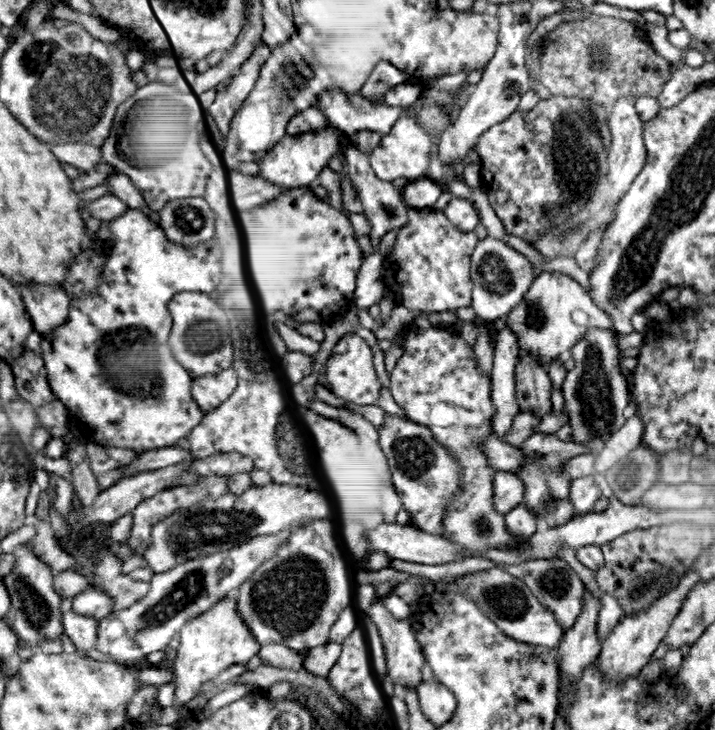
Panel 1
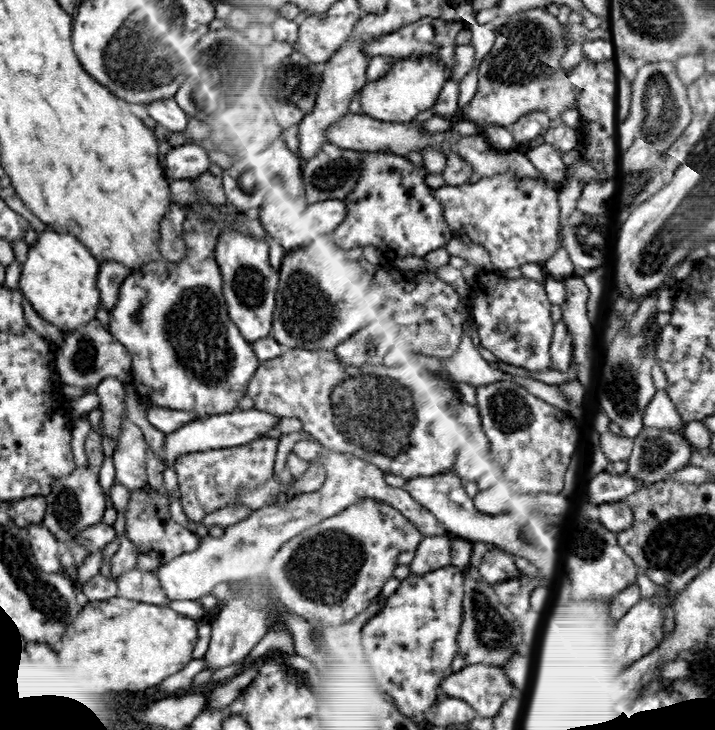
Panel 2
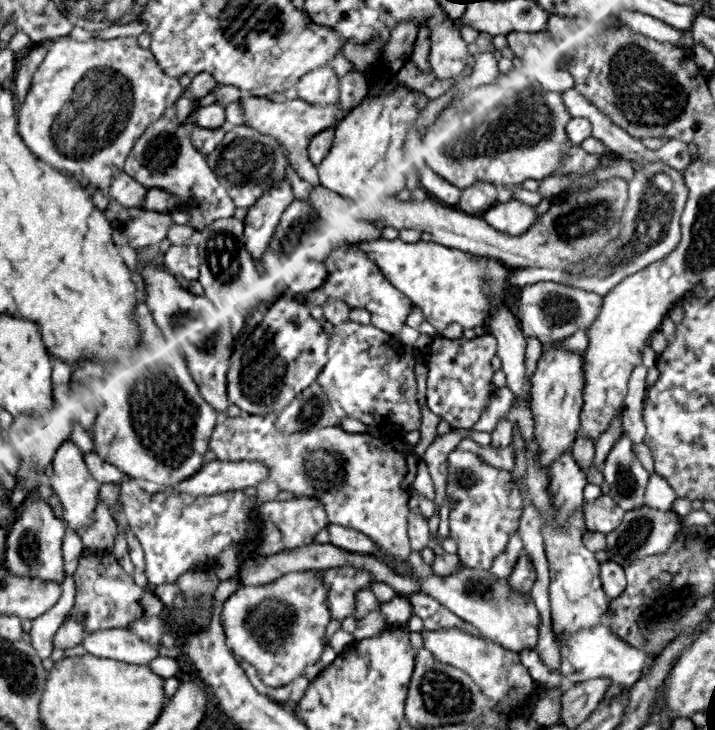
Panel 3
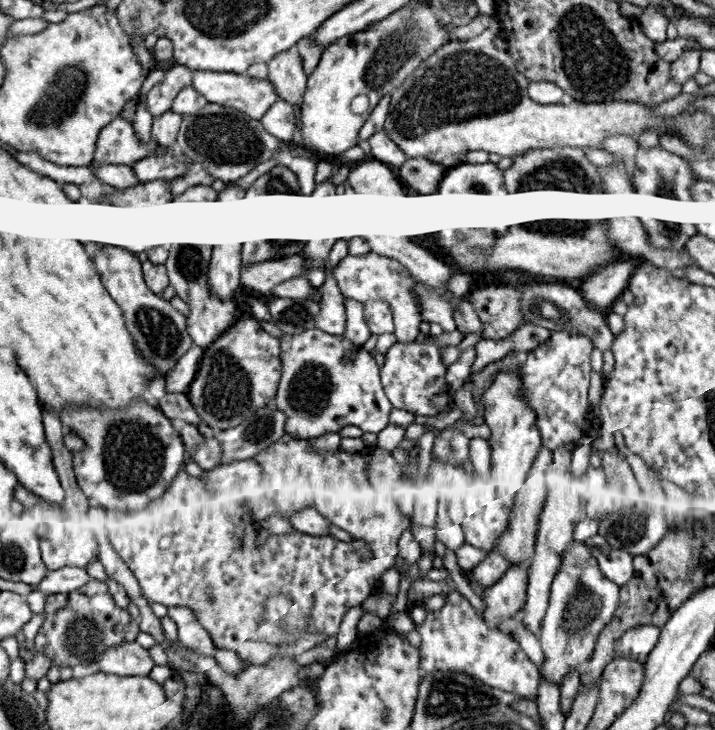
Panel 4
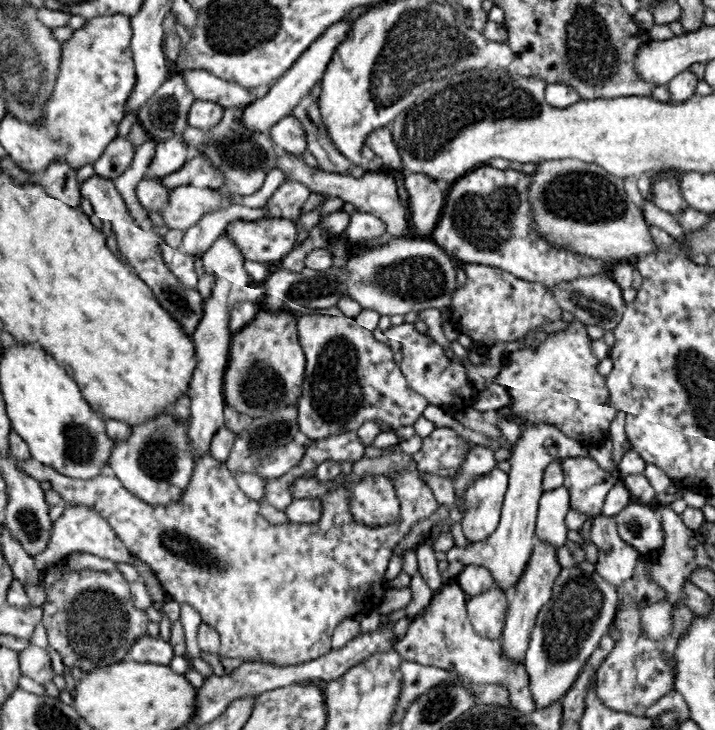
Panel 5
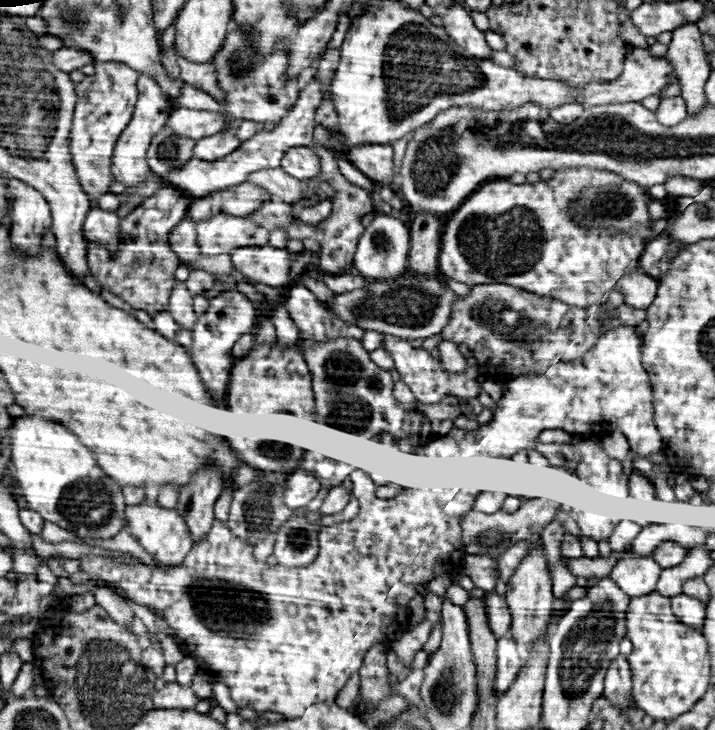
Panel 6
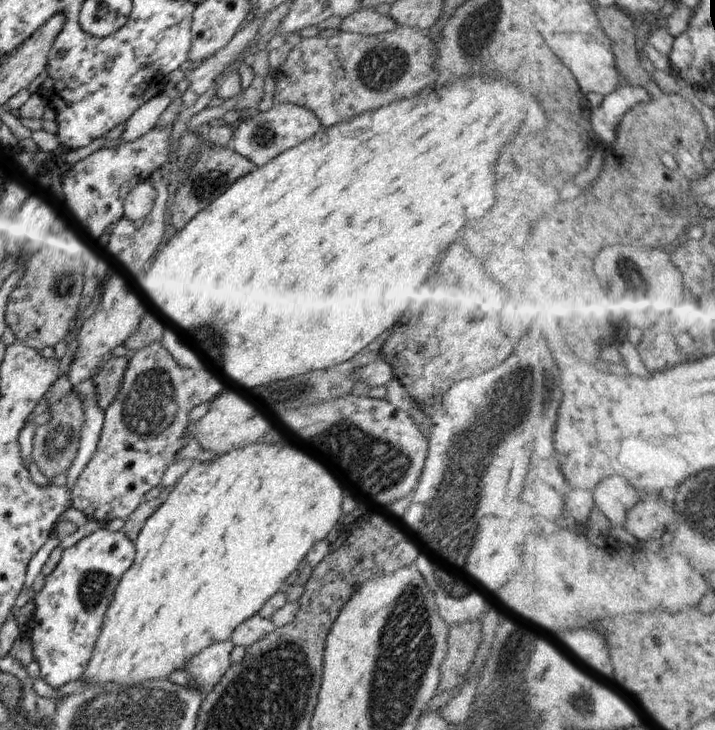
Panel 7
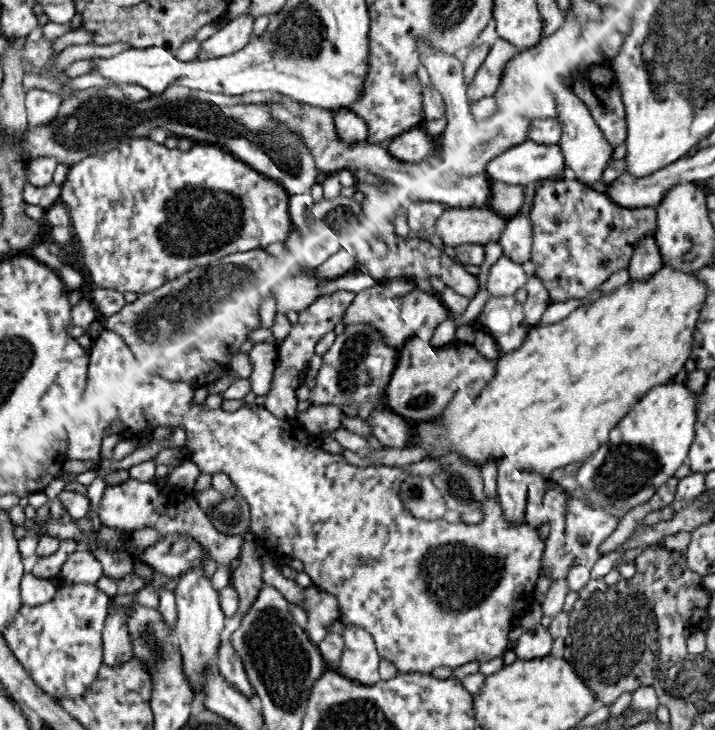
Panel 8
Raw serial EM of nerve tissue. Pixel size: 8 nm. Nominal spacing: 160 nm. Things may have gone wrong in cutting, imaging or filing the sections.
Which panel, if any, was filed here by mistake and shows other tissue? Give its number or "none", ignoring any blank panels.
7

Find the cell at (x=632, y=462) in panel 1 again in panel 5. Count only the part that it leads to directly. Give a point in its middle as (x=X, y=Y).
(x=638, y=524)

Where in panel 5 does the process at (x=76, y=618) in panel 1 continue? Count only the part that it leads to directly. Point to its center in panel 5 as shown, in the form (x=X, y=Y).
(x=149, y=650)

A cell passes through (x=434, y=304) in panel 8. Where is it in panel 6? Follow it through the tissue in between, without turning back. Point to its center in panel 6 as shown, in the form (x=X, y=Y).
(x=313, y=320)

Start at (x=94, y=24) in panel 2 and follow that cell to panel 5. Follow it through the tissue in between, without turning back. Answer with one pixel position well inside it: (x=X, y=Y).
(x=97, y=73)

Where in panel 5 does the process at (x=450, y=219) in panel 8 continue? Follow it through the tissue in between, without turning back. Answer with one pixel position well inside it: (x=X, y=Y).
(x=185, y=206)

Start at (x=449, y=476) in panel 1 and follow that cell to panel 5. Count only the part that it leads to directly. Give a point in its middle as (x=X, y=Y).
(x=483, y=499)

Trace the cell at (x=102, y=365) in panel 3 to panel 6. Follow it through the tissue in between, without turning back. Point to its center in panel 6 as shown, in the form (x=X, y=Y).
(x=161, y=532)

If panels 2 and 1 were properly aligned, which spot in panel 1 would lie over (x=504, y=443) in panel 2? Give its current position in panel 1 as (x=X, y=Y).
(x=418, y=492)

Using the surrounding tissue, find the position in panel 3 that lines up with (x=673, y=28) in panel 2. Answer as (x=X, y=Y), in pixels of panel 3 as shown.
(x=666, y=103)

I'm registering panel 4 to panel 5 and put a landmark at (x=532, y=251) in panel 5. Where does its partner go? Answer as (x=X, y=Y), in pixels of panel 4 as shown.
(x=524, y=271)

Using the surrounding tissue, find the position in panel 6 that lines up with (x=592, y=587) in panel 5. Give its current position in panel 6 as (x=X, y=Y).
(x=611, y=596)

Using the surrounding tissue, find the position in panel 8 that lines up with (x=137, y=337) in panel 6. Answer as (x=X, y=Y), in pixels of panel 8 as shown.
(x=583, y=314)

